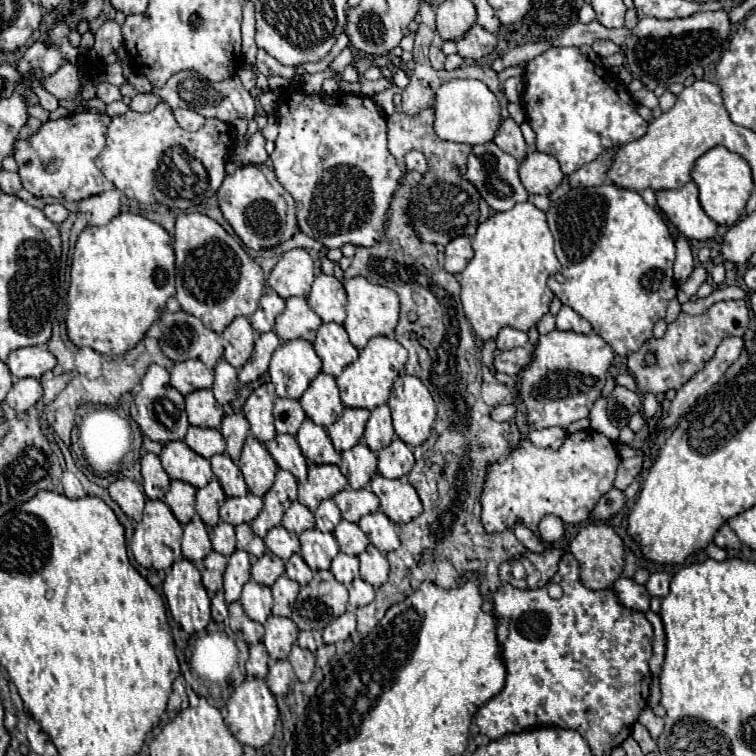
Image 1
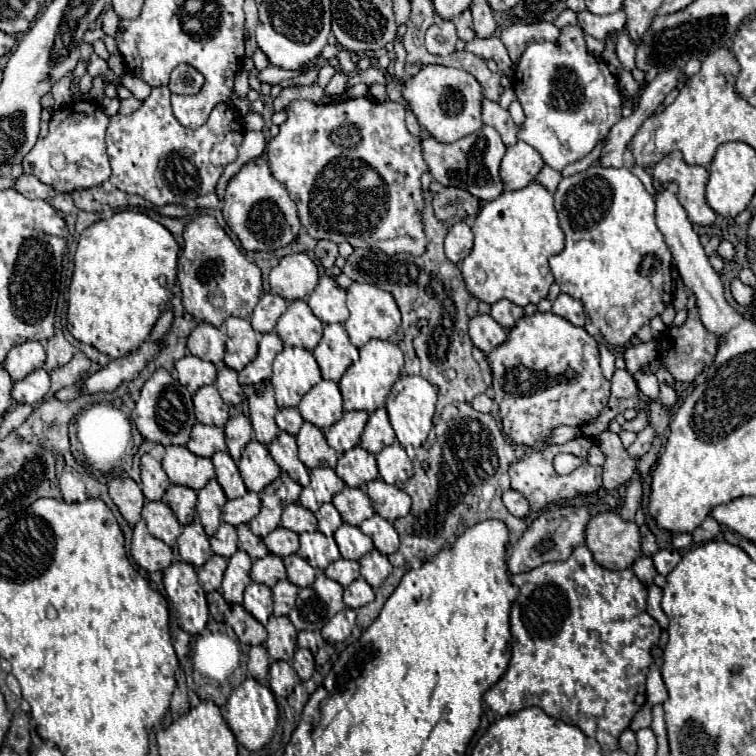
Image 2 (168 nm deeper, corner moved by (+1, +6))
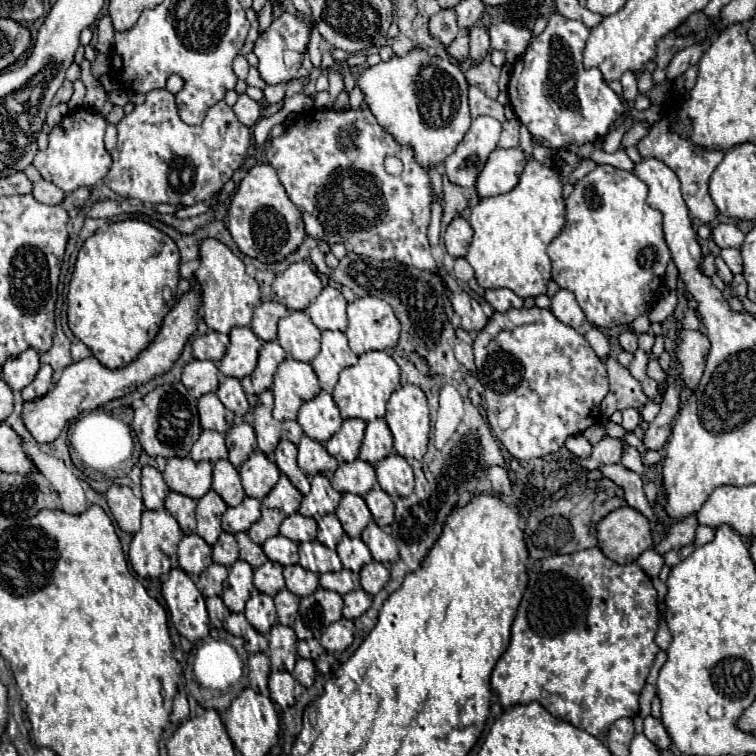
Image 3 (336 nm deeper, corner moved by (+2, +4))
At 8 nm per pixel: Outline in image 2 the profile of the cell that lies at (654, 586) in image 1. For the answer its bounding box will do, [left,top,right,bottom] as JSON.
[653,550,681,576]

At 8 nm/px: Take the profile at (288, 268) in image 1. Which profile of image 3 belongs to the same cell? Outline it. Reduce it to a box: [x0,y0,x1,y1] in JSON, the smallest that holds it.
[272,262,322,310]

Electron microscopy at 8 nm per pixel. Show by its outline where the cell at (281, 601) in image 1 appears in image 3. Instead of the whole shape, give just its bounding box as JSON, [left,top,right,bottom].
[274,588,300,626]

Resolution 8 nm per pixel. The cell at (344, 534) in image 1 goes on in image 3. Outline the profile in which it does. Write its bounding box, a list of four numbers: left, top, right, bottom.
[338,536,372,574]

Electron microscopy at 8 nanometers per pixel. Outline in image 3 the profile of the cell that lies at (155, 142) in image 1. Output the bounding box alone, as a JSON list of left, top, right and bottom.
[104,90,250,206]

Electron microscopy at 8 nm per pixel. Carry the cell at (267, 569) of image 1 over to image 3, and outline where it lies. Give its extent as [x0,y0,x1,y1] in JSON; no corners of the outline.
[254,562,284,596]

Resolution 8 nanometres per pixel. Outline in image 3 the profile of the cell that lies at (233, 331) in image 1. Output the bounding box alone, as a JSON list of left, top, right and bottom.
[218,328,264,378]

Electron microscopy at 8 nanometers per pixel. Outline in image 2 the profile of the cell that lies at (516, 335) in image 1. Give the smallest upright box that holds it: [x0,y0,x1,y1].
[491,302,523,330]

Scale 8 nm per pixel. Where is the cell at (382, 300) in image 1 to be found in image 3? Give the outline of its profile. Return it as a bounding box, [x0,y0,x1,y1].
[348,296,400,356]

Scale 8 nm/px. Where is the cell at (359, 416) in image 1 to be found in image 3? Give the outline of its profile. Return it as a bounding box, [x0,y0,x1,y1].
[324,418,366,462]

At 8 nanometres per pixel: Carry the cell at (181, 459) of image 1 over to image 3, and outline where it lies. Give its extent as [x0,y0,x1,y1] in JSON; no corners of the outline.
[164,458,212,500]

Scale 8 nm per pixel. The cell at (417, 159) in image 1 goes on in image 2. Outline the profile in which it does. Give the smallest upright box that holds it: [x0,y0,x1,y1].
[423,126,507,202]

